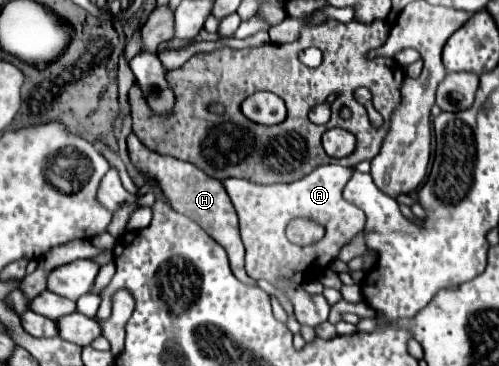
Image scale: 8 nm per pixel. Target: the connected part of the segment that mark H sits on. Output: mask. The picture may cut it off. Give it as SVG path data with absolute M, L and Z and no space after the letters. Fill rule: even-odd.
M131 132L127 136L127 148L129 148L129 158L133 162L133 166L145 174L147 178L155 180L155 184L161 188L167 204L191 218L193 222L197 222L215 242L219 242L227 256L229 256L229 264L231 264L231 272L235 274L237 280L241 280L243 284L249 284L249 286L257 286L253 278L247 276L245 268L243 268L243 260L245 260L245 248L243 248L243 242L241 242L241 236L239 236L239 224L237 224L237 214L235 214L235 208L223 188L223 184L211 176L207 176L203 170L199 170L197 166L189 164L189 162L183 162L183 160L177 160L177 158L171 158L171 156L161 156L157 152L151 152L149 148L145 148L139 138Z

